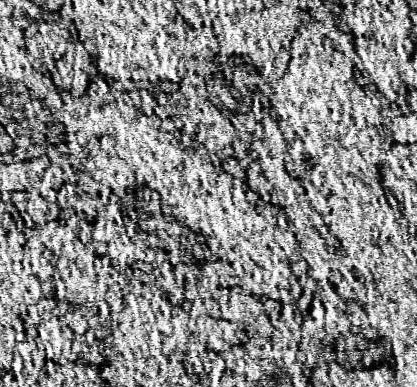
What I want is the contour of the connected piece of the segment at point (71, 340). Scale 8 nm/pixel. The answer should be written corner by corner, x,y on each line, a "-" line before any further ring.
51,317
43,323
37,325
37,345
39,349
45,353
47,359
55,361
55,363
69,363
75,361
81,351
85,349
85,343
79,335
75,335
69,325
59,319
59,317

